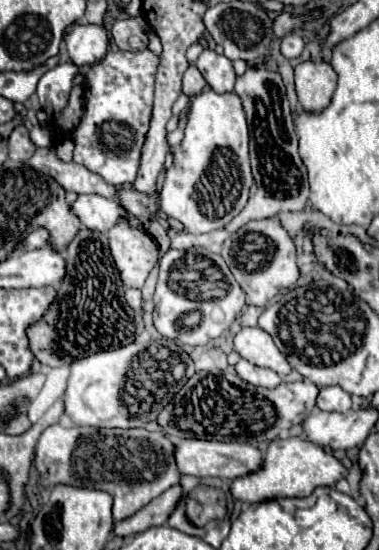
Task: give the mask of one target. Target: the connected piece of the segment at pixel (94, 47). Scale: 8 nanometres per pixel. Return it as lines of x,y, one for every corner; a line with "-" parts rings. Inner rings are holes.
79,21
65,29
65,49
73,65
95,65
107,53
107,33
101,25

